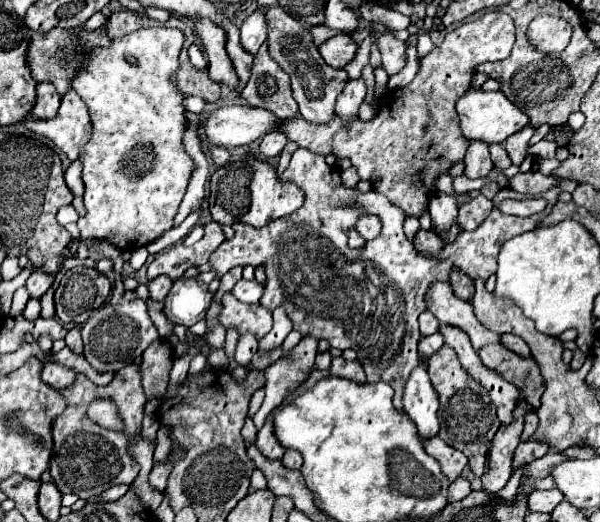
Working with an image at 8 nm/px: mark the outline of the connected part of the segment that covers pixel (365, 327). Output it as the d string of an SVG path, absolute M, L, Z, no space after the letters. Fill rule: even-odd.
M298 148L292 154L290 166L286 172L280 174L280 182L290 182L296 184L304 192L304 204L282 218L276 218L268 222L262 228L254 228L250 224L236 222L232 224L234 236L230 240L224 240L216 250L214 256L210 256L212 270L222 278L230 268L234 266L266 266L268 274L268 298L260 300L260 306L266 306L268 310L276 310L282 306L288 314L288 318L294 324L294 330L298 330L304 338L316 338L316 340L328 340L332 348L346 350L352 348L358 352L358 360L362 362L366 370L368 382L386 382L394 388L394 406L398 412L402 410L402 394L406 386L406 378L410 378L410 372L414 366L418 366L418 340L420 340L420 330L418 330L418 316L426 310L426 290L430 290L430 282L446 282L450 276L452 268L462 268L466 274L472 278L482 278L486 280L490 274L496 272L496 258L498 250L502 244L516 234L534 230L540 226L542 218L550 214L552 206L558 202L558 196L562 192L560 186L552 186L544 194L536 194L548 200L548 206L544 212L528 216L528 218L518 218L518 216L508 216L498 210L498 204L502 200L526 200L526 194L520 194L512 188L502 188L494 198L494 208L490 216L474 230L474 232L462 232L458 234L458 240L454 240L450 246L444 246L442 254L438 258L426 258L420 256L412 242L408 242L402 224L406 214L388 202L386 196L370 190L370 192L358 192L352 188L344 188L340 180L340 172L324 162L324 156L314 154L306 148ZM360 214L376 214L382 220L382 232L378 238L366 242L364 248L360 250L350 250L348 248L348 232L354 228L356 220Z

